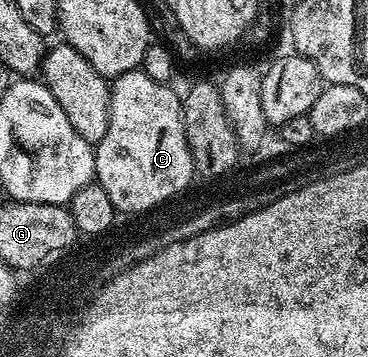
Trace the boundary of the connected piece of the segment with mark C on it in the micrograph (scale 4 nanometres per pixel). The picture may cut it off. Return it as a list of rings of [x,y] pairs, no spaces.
[[[135,69],[112,79],[109,92],[109,123],[107,136],[96,143],[95,181],[107,192],[114,211],[127,215],[131,210],[150,206],[150,203],[165,198],[177,187],[184,186],[189,172],[193,168],[193,157],[187,148],[187,136],[183,132],[181,98],[173,91],[172,85],[151,80],[142,70]]]

